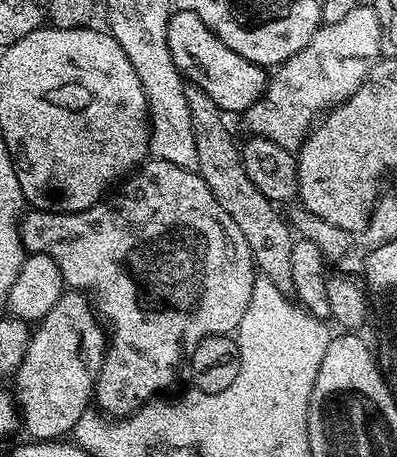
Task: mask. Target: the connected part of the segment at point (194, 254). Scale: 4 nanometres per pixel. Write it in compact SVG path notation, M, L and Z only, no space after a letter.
M151 159L134 175L128 176L122 182L122 185L123 190L120 193L112 192L106 199L99 201L85 211L53 213L32 208L30 211L24 212L19 223L19 238L23 240L24 250L28 254L44 253L49 255L49 259L53 259L53 263L57 263L57 267L61 267L64 286L68 290L78 291L86 295L92 306L97 307L102 320L104 322L111 321L107 354L103 356L103 366L99 372L99 378L95 380L93 394L94 404L99 404L100 407L98 406L98 408L111 419L128 417L131 413L136 413L148 401L158 398L162 394L159 393L162 389L167 389L174 383L175 376L179 373L179 368L182 365L184 368L185 358L188 356L189 351L195 349L197 343L201 343L201 339L212 337L213 335L234 334L245 315L245 307L249 307L249 299L253 295L253 287L257 276L255 260L251 257L249 243L245 239L241 227L237 227L237 223L233 223L233 219L229 219L225 215L221 203L217 203L217 199L213 199L213 191L209 191L205 179L201 179L198 171L195 169L182 169L168 161Z

